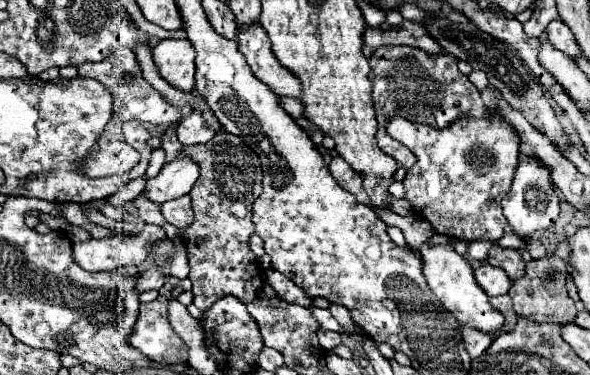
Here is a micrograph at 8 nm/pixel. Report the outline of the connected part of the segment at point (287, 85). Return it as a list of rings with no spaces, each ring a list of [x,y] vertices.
[[[261,24],[257,26],[247,26],[245,30],[239,32],[237,36],[239,52],[245,56],[247,64],[251,66],[253,74],[267,84],[275,94],[279,96],[291,96],[299,98],[301,94],[301,84],[287,68],[281,68],[277,58],[271,52],[271,42],[265,30],[261,30]]]

